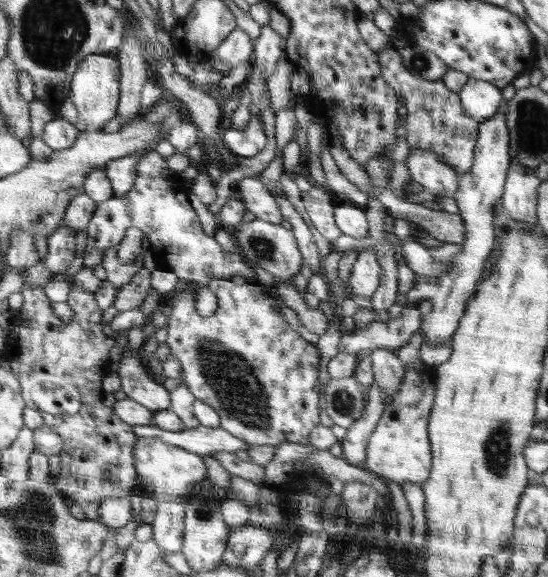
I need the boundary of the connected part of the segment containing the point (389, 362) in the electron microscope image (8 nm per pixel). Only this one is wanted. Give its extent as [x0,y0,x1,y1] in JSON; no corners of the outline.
[369,348,405,400]

